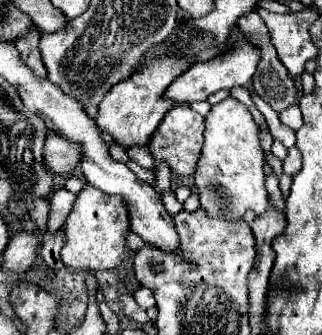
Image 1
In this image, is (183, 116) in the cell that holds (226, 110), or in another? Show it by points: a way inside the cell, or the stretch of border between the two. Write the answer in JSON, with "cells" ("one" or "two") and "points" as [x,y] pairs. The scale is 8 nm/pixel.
{"cells":"two","points":[[191,179],[194,177],[194,174],[196,173],[197,163],[200,159],[202,148],[204,145],[206,117]]}

